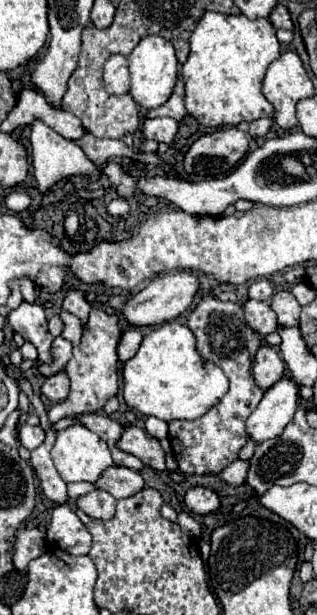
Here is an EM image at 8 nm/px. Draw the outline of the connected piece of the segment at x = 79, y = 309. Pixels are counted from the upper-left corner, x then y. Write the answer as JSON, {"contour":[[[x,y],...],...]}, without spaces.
{"contour":[[[70,288],[70,290],[66,292],[66,298],[64,298],[62,308],[68,310],[68,312],[72,312],[74,316],[78,316],[78,318],[82,320],[82,324],[84,324],[84,322],[86,322],[86,316],[88,316],[88,312],[90,312],[92,306],[86,302],[82,290],[78,290],[78,288]]]}

